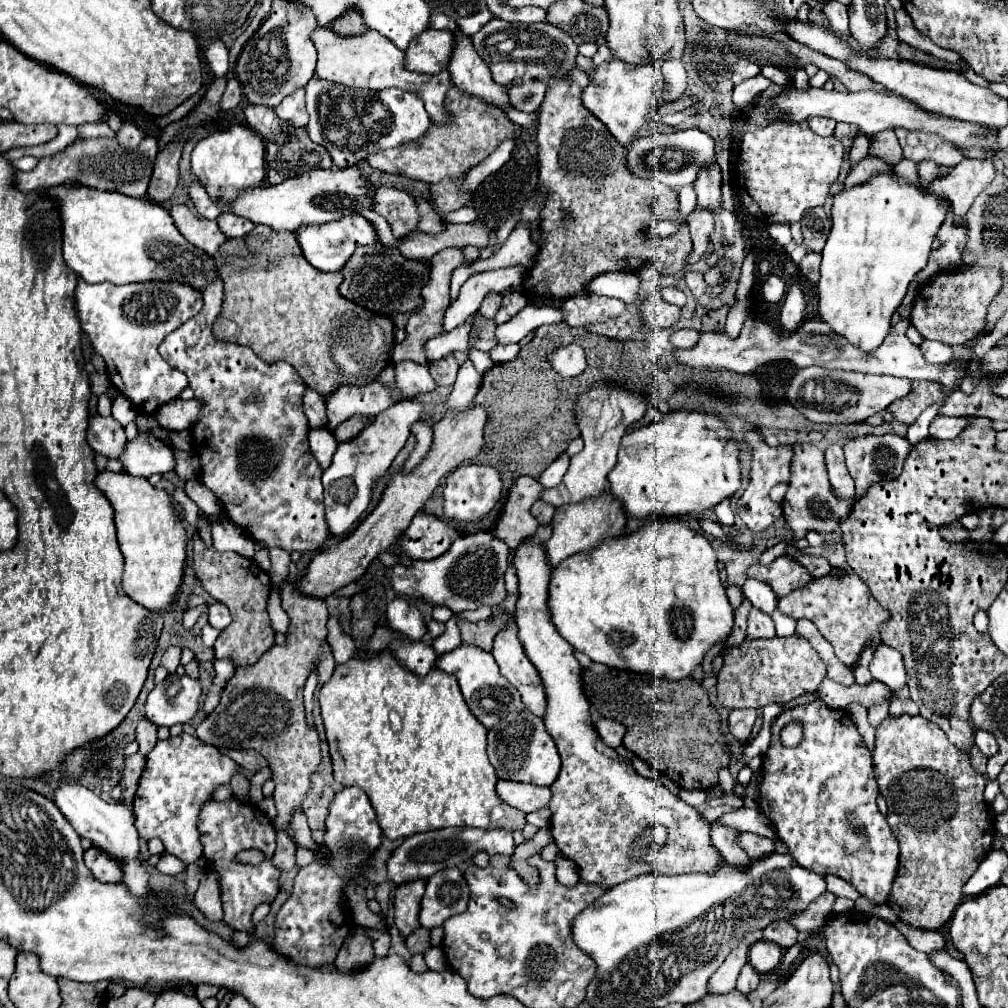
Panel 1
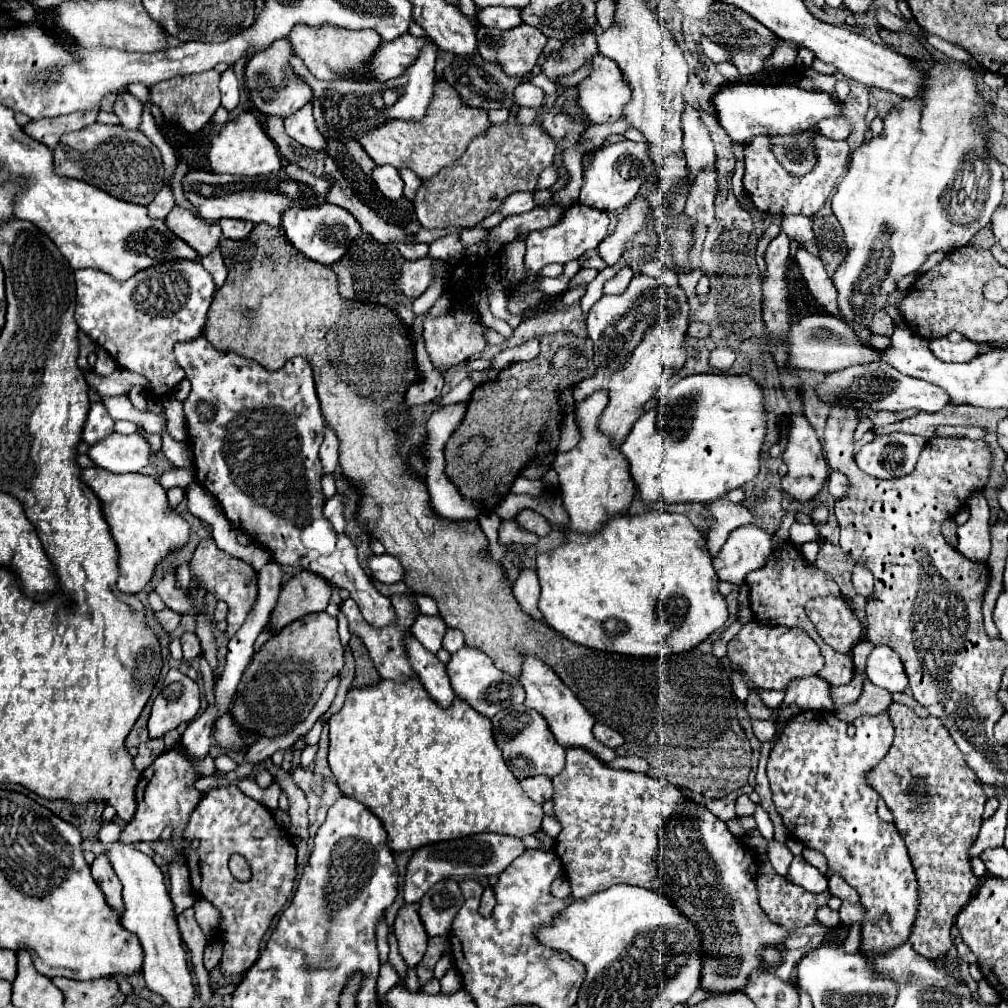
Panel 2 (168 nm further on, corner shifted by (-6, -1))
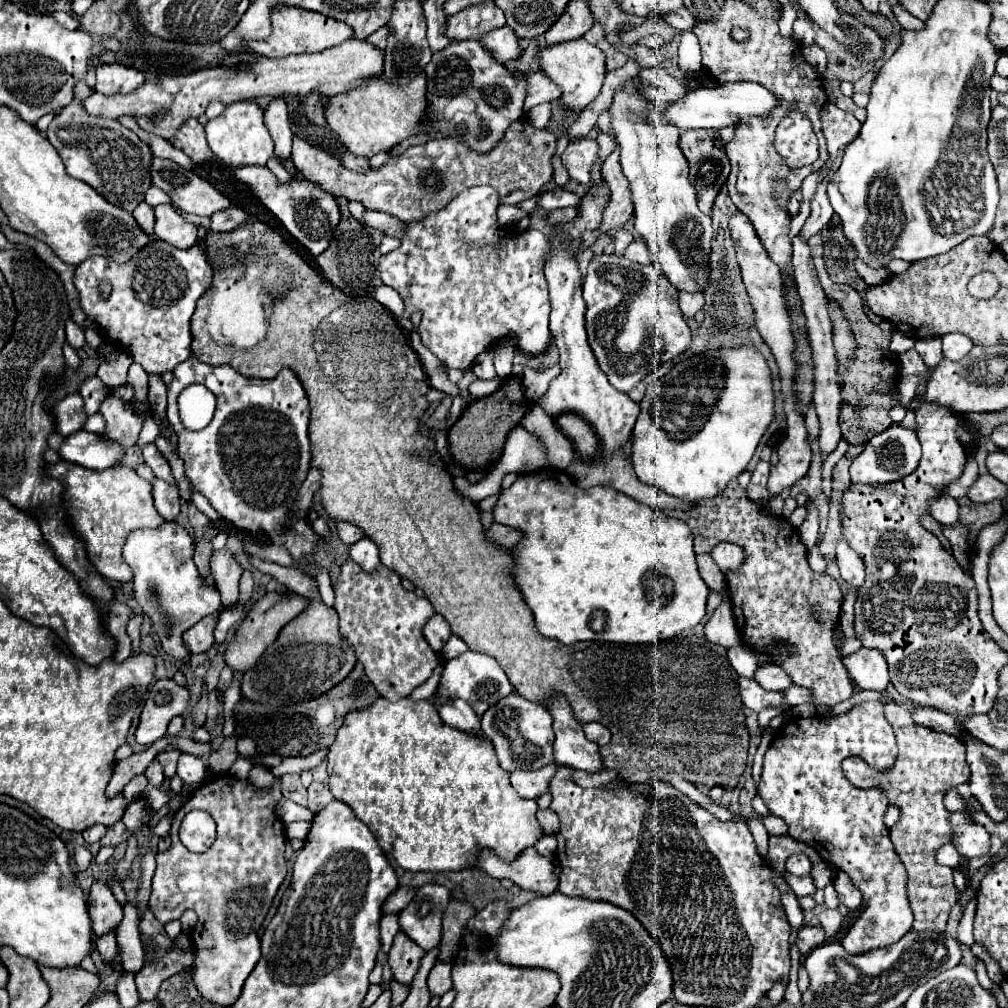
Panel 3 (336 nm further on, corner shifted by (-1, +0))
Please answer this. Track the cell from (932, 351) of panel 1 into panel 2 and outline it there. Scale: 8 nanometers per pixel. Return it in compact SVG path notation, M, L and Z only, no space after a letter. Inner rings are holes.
M948 338L930 340L930 350L942 362L970 362L972 358L982 354L980 344L974 344L970 340L964 340L960 344L952 344L952 342L948 342Z

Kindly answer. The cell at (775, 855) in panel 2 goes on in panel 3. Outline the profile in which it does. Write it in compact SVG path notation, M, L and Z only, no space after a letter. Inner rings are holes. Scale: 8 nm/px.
M787 873L787 885L793 889L795 895L803 897L803 895L813 895L817 889L815 889L815 883L813 883L813 877L811 875L791 875Z

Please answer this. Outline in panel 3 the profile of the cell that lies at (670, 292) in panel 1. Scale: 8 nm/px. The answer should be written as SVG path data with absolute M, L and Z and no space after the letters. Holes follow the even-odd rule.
M631 241L625 249L625 257L629 261L635 261L635 263L651 263L651 253L649 253L649 247L645 245L645 241Z

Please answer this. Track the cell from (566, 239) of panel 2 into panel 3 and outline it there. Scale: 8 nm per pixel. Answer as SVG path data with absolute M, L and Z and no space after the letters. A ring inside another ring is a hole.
M471 187L465 189L459 197L455 197L447 207L425 215L421 221L413 221L405 225L405 233L401 235L401 245L397 249L393 249L387 255L381 255L379 259L379 277L383 281L383 285L393 287L405 305L405 311L399 319L407 319L409 313L413 311L421 311L421 325L413 327L409 323L409 333L419 333L421 343L449 369L467 369L473 365L475 357L479 353L483 353L485 349L491 349L495 343L499 343L501 339L513 339L515 345L519 347L519 351L523 351L525 355L543 355L549 345L551 345L551 333L549 333L549 293L547 293L547 285L545 285L545 275L543 275L543 255L547 255L549 249L549 239L537 231L537 229L527 229L527 231L517 231L515 227L499 227L497 225L497 207L499 207L499 193L493 187Z

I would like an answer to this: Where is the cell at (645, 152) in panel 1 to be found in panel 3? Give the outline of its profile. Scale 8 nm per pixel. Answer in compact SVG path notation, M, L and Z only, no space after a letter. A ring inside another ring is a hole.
M583 137L567 145L561 159L571 179L577 179L579 183L593 183L589 171L597 159L597 151L599 151L599 145L593 137Z

